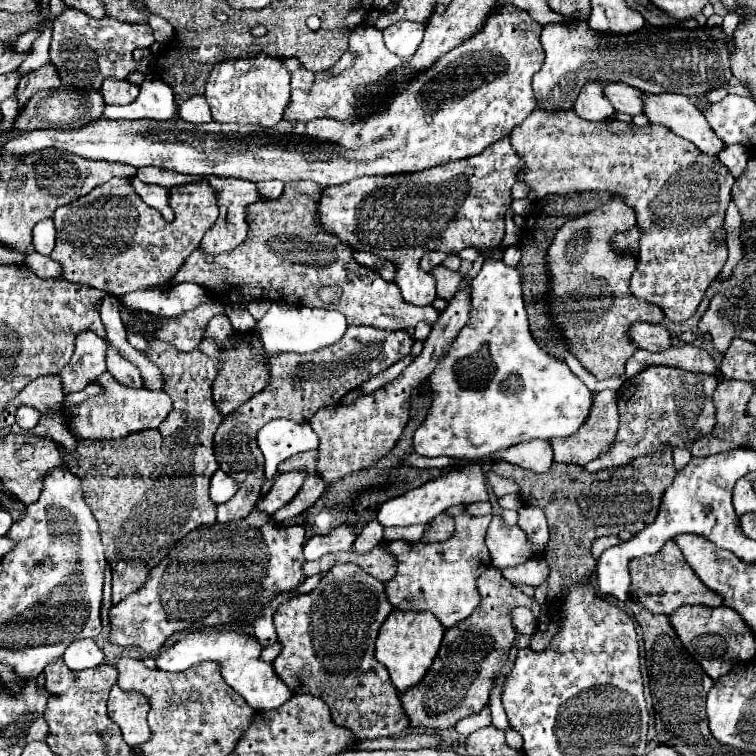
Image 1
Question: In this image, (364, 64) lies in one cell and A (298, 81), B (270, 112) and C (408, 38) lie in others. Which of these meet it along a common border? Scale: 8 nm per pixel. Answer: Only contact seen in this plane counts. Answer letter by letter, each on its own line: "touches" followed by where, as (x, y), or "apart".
A: touches (306, 88)
B: touches (286, 104)
C: touches (390, 50)

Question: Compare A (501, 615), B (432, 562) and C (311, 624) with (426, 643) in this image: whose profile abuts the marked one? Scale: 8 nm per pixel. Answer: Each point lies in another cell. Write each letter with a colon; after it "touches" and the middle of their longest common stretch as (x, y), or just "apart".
A: touches (430, 664)
B: touches (423, 609)
C: touches (375, 655)

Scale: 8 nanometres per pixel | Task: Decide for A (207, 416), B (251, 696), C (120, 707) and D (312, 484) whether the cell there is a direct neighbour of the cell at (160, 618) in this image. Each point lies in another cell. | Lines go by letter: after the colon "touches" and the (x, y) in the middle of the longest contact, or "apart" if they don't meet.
A: touches (161, 559)
B: touches (207, 628)
C: apart
D: touches (279, 521)

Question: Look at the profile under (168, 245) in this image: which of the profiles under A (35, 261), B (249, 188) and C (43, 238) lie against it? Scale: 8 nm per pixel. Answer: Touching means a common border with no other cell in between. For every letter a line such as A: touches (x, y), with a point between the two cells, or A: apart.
A: touches (59, 264)
B: touches (218, 208)
C: touches (55, 236)

